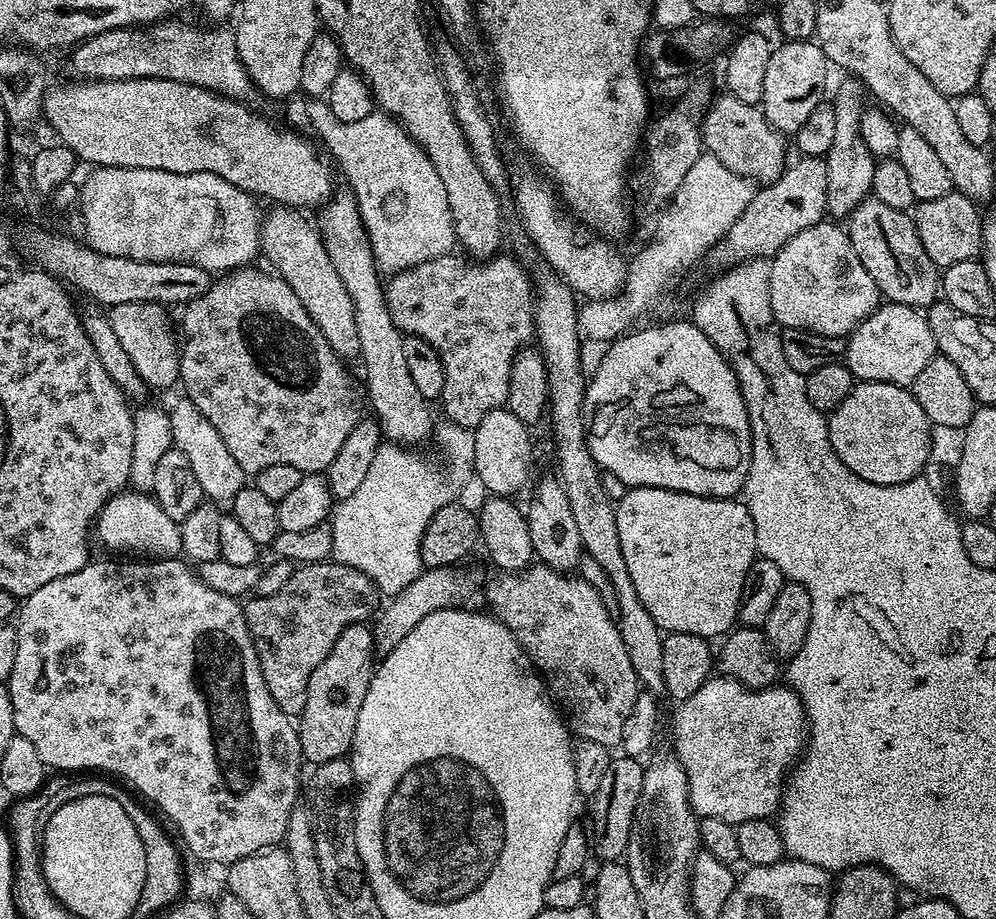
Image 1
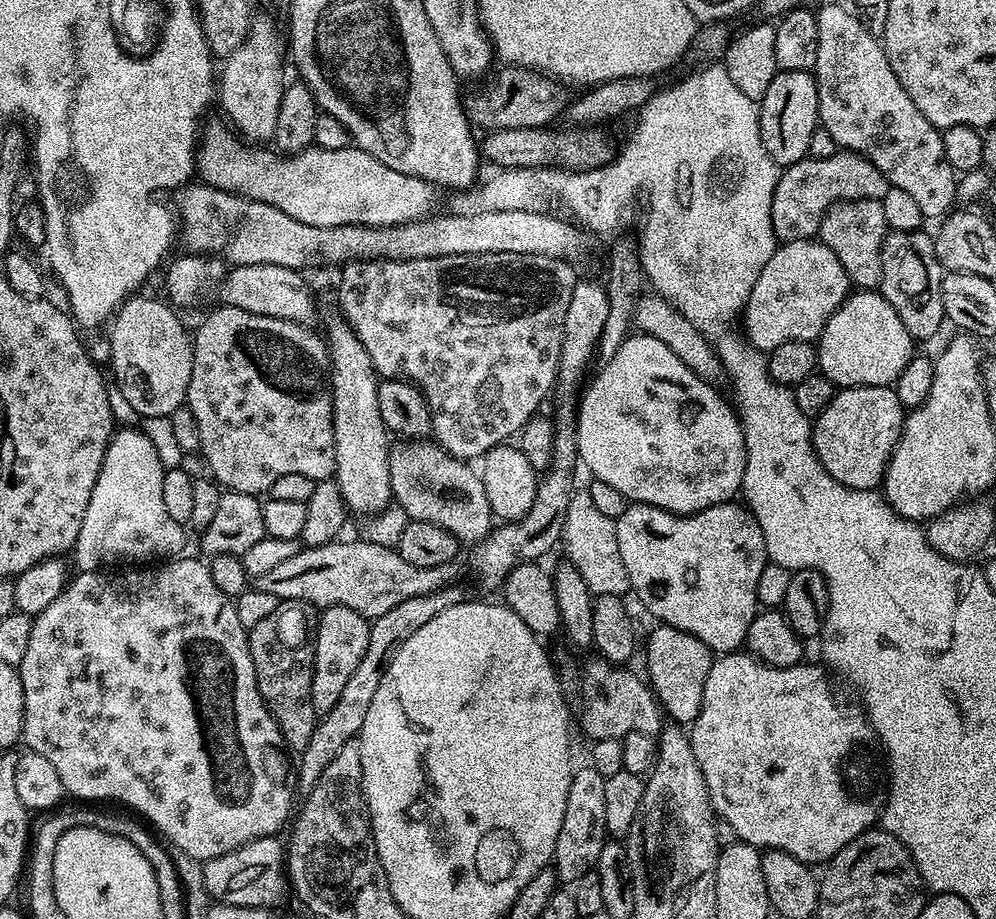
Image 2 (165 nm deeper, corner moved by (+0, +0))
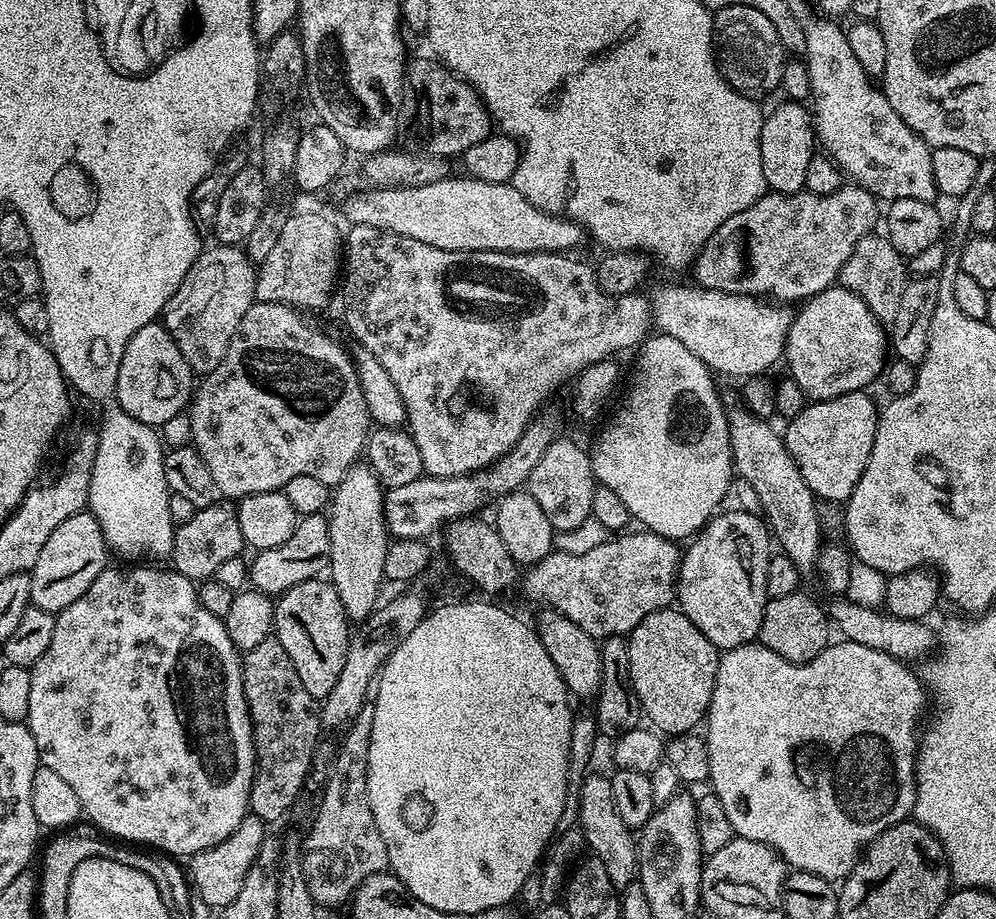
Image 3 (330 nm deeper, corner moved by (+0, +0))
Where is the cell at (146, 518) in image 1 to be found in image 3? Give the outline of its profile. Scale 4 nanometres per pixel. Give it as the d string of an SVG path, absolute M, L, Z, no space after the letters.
M115 387L100 389L97 397L102 408L102 426L98 428L95 462L91 472L87 507L103 532L109 549L128 562L162 562L169 559L173 550L176 525L170 518L169 498L171 492L165 476L166 455L159 433L149 424L138 422L121 408Z

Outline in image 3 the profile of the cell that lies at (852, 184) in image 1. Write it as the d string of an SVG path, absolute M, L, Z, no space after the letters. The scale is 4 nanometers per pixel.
M887 235L864 236L854 246L850 258L840 271L839 287L850 290L870 306L870 310L880 319L880 323L891 326L898 318L898 305L902 303L902 290L906 290L910 273L904 269L905 257L888 240Z

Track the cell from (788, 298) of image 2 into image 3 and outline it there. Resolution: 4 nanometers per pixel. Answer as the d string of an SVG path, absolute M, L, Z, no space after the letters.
M668 284L665 288L656 288L650 292L650 307L652 310L652 317L657 329L663 335L670 338L678 338L678 342L682 342L682 346L686 346L686 350L690 350L694 355L700 359L703 364L708 367L713 373L719 374L721 372L724 376L740 376L739 378L747 378L750 376L758 376L767 373L767 368L772 368L776 363L781 363L782 357L785 355L788 347L788 331L792 326L793 313L787 312L787 307L781 306L776 302L769 302L767 299L758 296L739 296L738 294L730 294L729 292L718 292L713 288L702 288L699 286L691 286L684 284Z

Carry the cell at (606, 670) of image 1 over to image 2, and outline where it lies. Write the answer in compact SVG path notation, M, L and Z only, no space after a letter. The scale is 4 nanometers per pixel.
M593 658L585 666L585 676L580 680L584 695L584 732L597 740L620 740L628 732L641 732L656 736L661 731L662 709L649 685L642 682L629 669Z

